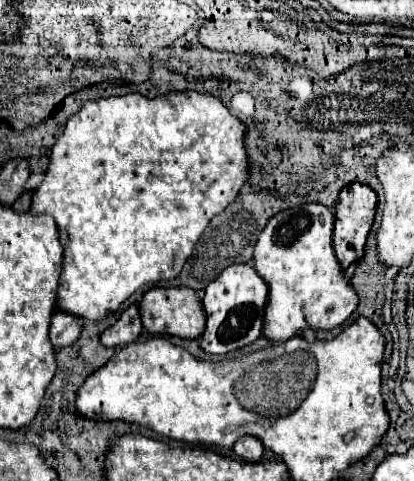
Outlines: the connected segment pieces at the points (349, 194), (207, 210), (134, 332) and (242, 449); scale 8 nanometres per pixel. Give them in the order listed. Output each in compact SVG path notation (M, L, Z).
M350 183L346 185L338 199L336 199L336 221L334 221L334 251L338 261L342 263L344 269L348 269L348 265L352 265L354 261L358 261L364 255L364 243L366 243L366 235L374 223L374 213L376 213L376 203L378 203L378 195L364 183Z
M196 91L174 93L174 95L166 95L158 99L146 99L138 93L128 93L128 95L112 95L112 97L100 97L96 101L94 99L86 101L84 107L68 119L64 133L54 143L50 151L48 169L44 171L44 181L34 189L32 205L30 205L32 215L50 215L56 221L59 238L64 247L64 261L62 261L62 275L60 275L62 295L56 295L58 311L70 313L80 319L102 321L106 315L116 313L120 305L132 293L136 293L142 285L174 279L182 271L182 265L186 263L186 259L190 257L194 249L194 241L198 241L202 231L208 227L210 219L220 214L226 205L230 205L236 199L246 179L248 163L246 163L246 151L242 141L244 133L246 133L246 127L234 115L230 115L230 111L224 107L220 99L212 95L202 95Z
M130 305L122 317L108 329L102 333L100 341L106 347L118 347L118 345L128 345L132 341L138 339L138 335L142 333L142 323L140 323L140 311L136 305Z
M246 435L244 439L238 439L238 443L234 443L232 451L236 453L236 457L240 457L242 461L248 461L248 463L258 463L264 455L264 447L262 443L258 443L258 439Z

